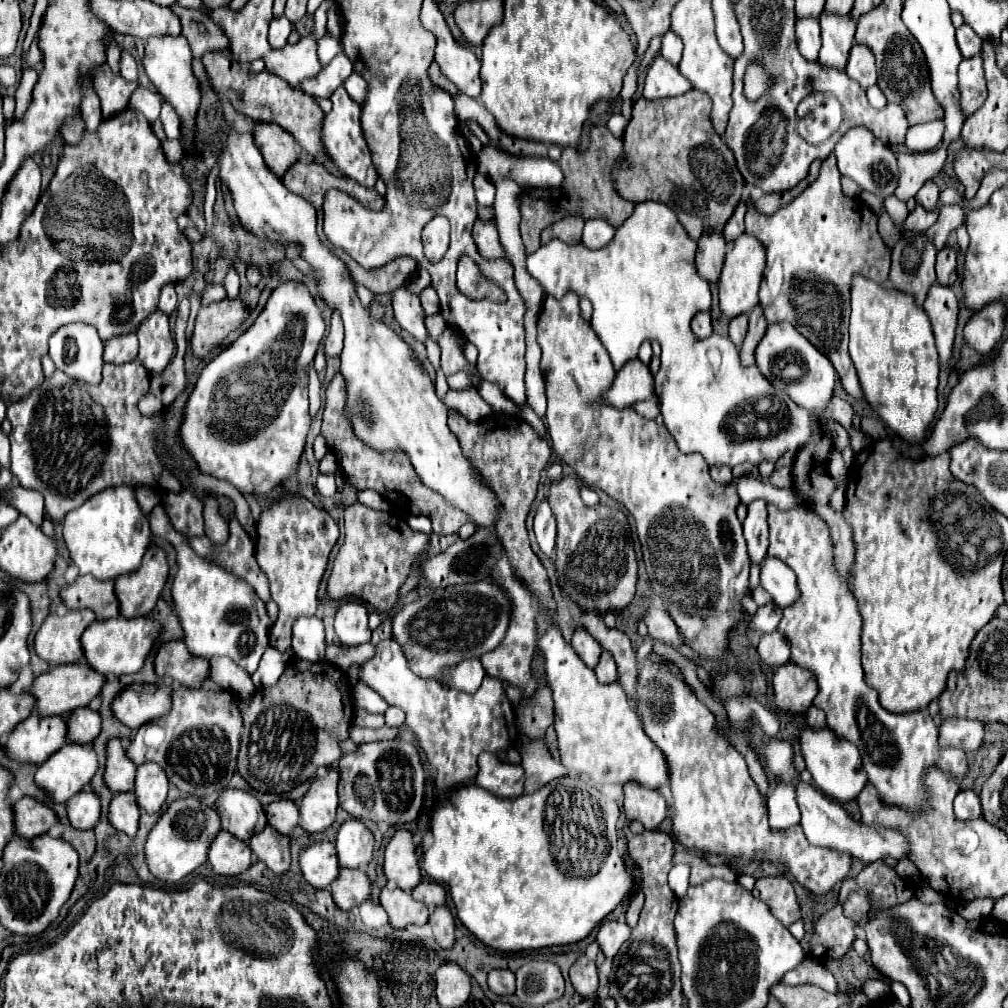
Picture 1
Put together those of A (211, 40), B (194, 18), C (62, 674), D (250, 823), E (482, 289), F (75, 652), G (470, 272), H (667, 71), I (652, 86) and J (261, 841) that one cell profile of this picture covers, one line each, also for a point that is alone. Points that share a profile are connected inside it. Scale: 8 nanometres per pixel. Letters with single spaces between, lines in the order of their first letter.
A B
C
D
E G
F
H I
J

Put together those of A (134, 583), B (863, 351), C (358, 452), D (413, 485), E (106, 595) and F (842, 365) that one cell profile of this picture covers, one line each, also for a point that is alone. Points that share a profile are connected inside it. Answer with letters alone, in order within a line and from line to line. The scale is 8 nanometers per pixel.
A
B
C D
E
F

